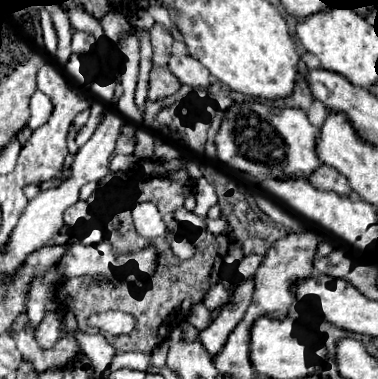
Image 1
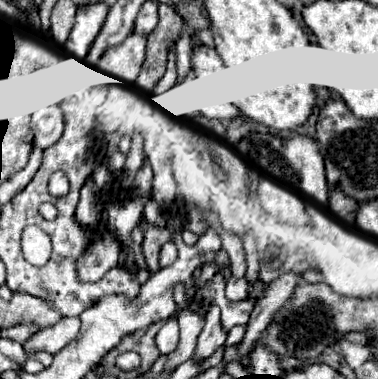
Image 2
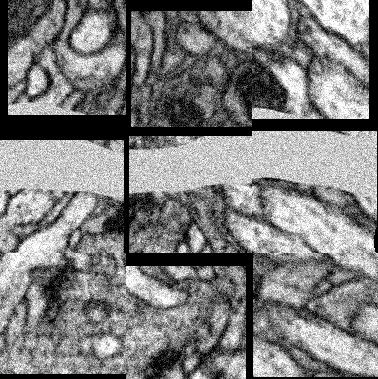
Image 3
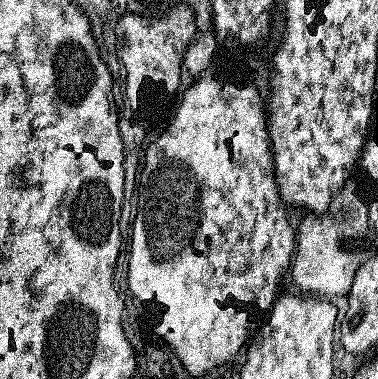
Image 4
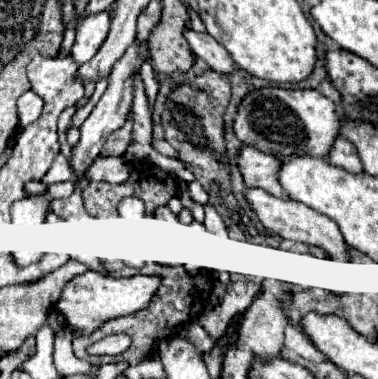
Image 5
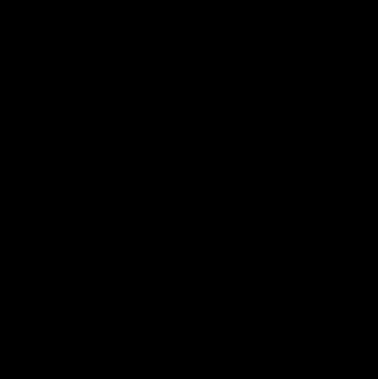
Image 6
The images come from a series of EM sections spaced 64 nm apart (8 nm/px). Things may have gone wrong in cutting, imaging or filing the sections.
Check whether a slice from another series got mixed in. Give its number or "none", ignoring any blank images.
4

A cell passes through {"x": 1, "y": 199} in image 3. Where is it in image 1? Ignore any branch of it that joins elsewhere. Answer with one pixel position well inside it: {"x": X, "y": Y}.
{"x": 4, "y": 161}

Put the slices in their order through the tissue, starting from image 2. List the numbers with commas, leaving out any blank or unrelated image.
2, 5, 1, 3

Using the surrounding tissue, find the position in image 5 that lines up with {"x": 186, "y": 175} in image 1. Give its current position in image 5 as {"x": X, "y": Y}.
{"x": 175, "y": 173}

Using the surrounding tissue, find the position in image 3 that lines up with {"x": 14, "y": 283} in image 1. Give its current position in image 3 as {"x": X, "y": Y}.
{"x": 10, "y": 305}

